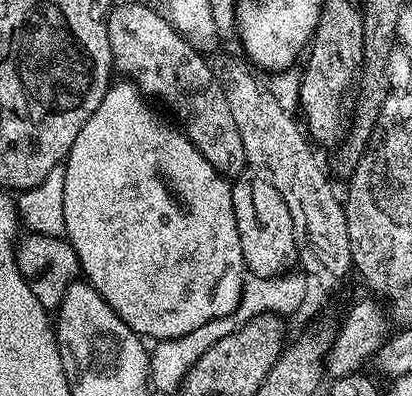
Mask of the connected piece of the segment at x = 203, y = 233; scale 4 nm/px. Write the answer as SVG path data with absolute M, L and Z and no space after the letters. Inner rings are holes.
M118 80L111 85L106 91L104 100L100 100L100 108L96 108L96 112L92 112L92 116L88 116L88 120L84 124L84 128L80 128L80 136L76 136L76 144L72 144L70 155L66 157L65 167L66 175L64 176L64 224L66 225L65 237L72 244L72 248L78 257L78 264L81 273L84 275L85 281L96 288L96 292L100 292L100 296L104 296L104 300L113 308L121 318L127 320L135 320L134 318L178 318L178 322L182 328L191 326L199 326L200 324L208 324L208 320L216 320L217 318L229 318L233 315L234 309L240 304L242 299L242 283L247 277L246 262L242 258L240 252L240 232L236 228L236 212L232 208L232 192L230 191L231 183L228 181L227 175L222 174L216 168L212 168L212 164L208 164L208 160L204 160L202 153L194 147L192 140L188 140L186 135L173 121L165 122L156 111L150 106L141 90L129 80Z

